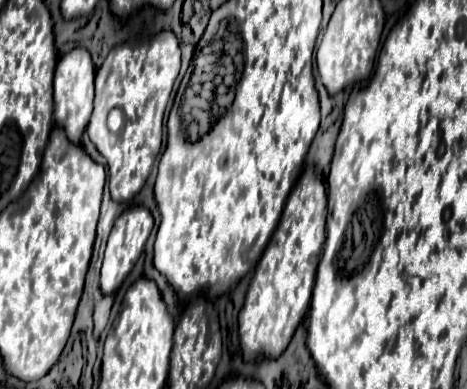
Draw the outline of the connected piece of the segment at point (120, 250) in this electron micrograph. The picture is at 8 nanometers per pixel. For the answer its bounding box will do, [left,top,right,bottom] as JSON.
[99,205,153,295]

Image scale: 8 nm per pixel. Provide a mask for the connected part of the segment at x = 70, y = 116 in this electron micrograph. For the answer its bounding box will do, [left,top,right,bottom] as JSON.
[53,47,95,145]

